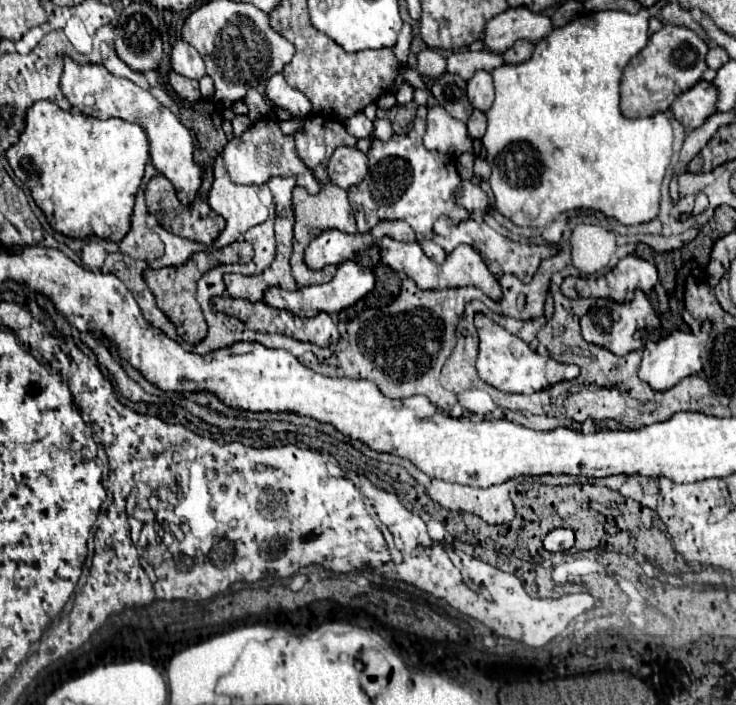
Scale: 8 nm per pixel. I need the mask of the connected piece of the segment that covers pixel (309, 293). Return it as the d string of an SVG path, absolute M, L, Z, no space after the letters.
M343 262L337 266L337 274L331 282L327 284L319 284L319 286L307 286L307 288L297 288L293 292L287 292L283 288L269 288L263 296L263 302L279 308L279 310L287 310L299 318L311 318L317 316L319 312L327 312L327 314L337 314L347 306L353 306L357 300L361 300L365 294L369 294L375 286L375 276L369 268L363 268L355 262Z

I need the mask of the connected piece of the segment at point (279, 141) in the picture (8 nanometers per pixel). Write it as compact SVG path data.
M273 118L259 120L251 128L247 128L247 132L233 138L223 150L223 160L225 160L225 168L231 176L231 180L235 184L261 186L261 184L267 184L267 180L273 176L293 176L293 178L297 178L297 184L303 186L309 194L319 194L319 190L321 190L321 182L317 180L317 176L297 156L293 136L283 134L279 124Z

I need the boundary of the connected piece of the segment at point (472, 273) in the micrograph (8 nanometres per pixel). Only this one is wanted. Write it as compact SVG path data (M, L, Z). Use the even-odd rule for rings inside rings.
M383 238L380 241L380 255L383 258L383 262L391 268L391 270L397 270L397 272L405 272L409 278L415 280L415 284L423 290L443 290L443 288L461 288L461 286L473 286L473 288L479 288L483 290L491 300L499 302L503 298L503 292L501 292L501 286L499 286L499 280L487 270L483 258L479 256L479 252L475 252L475 248L471 246L459 246L457 250L453 250L447 260L443 264L435 264L431 258L427 258L423 252L421 252L421 246L417 242L397 242L393 238Z

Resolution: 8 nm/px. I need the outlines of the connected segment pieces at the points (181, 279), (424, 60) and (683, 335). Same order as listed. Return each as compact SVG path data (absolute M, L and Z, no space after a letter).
M195 254L191 256L191 260L179 268L175 266L169 266L169 268L159 268L159 270L153 270L153 268L147 268L143 272L143 278L149 286L149 290L153 292L155 300L157 300L157 306L171 318L171 322L177 326L177 332L179 336L189 342L189 344L199 344L205 336L207 336L207 322L201 314L201 308L195 300L195 292L197 292L197 282L199 278L203 276L201 270L197 268L197 260L201 260L205 254Z
M425 48L423 52L419 52L417 56L417 70L421 76L429 76L429 78L439 78L445 74L447 70L447 62L441 54L437 54L437 50L433 48Z
M702 329L698 335L692 332L675 330L673 334L669 334L667 338L659 340L659 342L647 340L645 342L645 352L643 352L643 362L641 362L641 368L639 368L639 378L645 380L657 392L669 390L671 386L675 386L683 378L703 370L712 345L710 334L703 332Z

